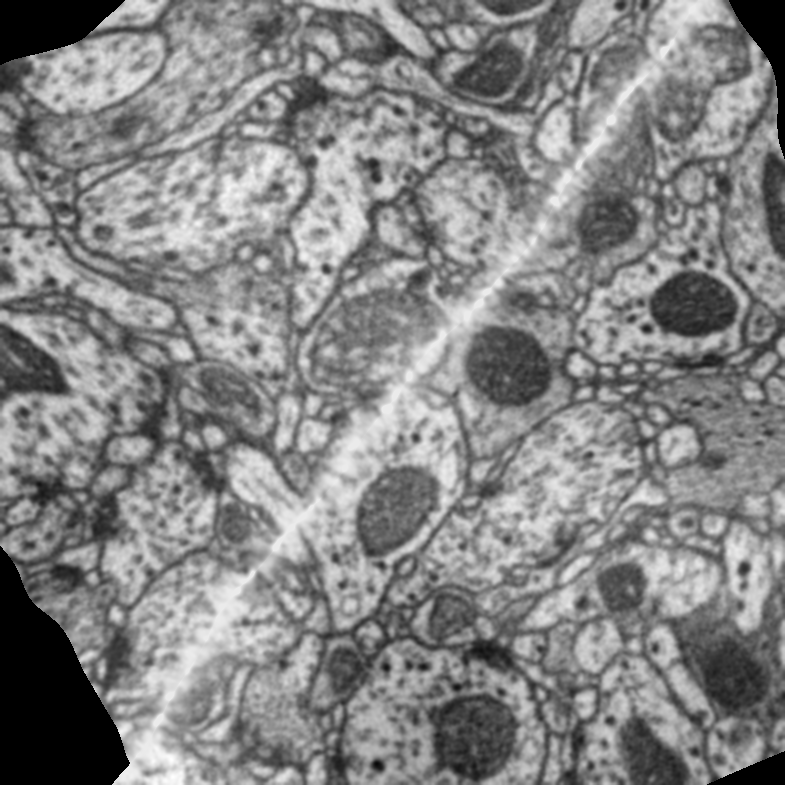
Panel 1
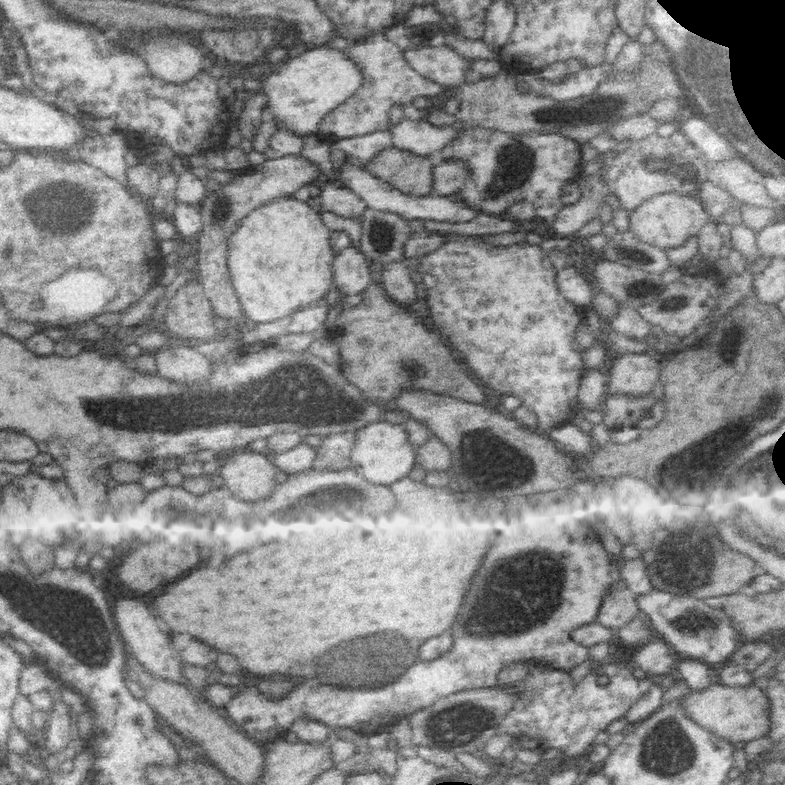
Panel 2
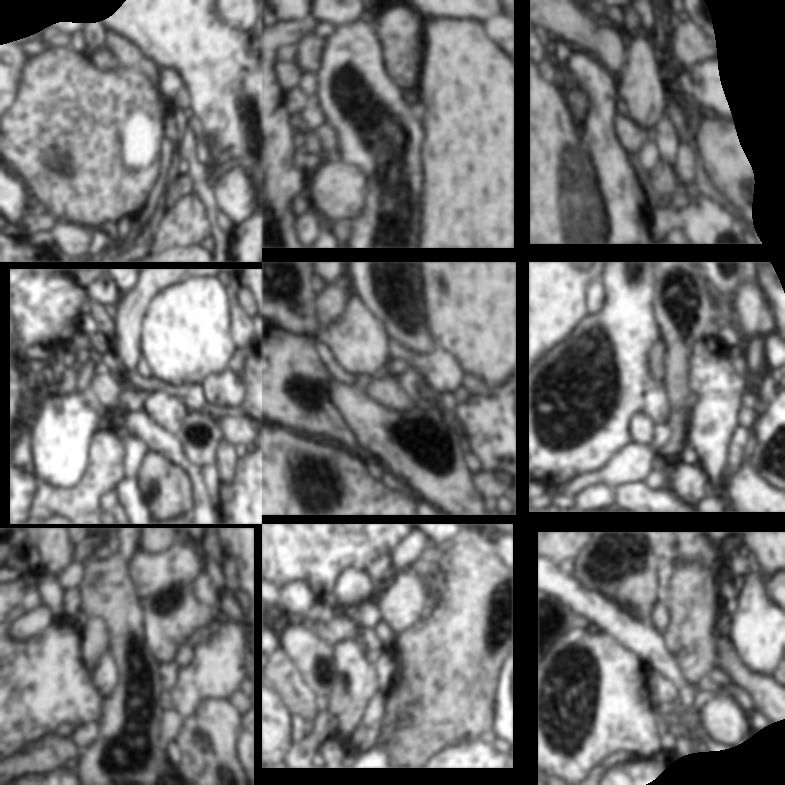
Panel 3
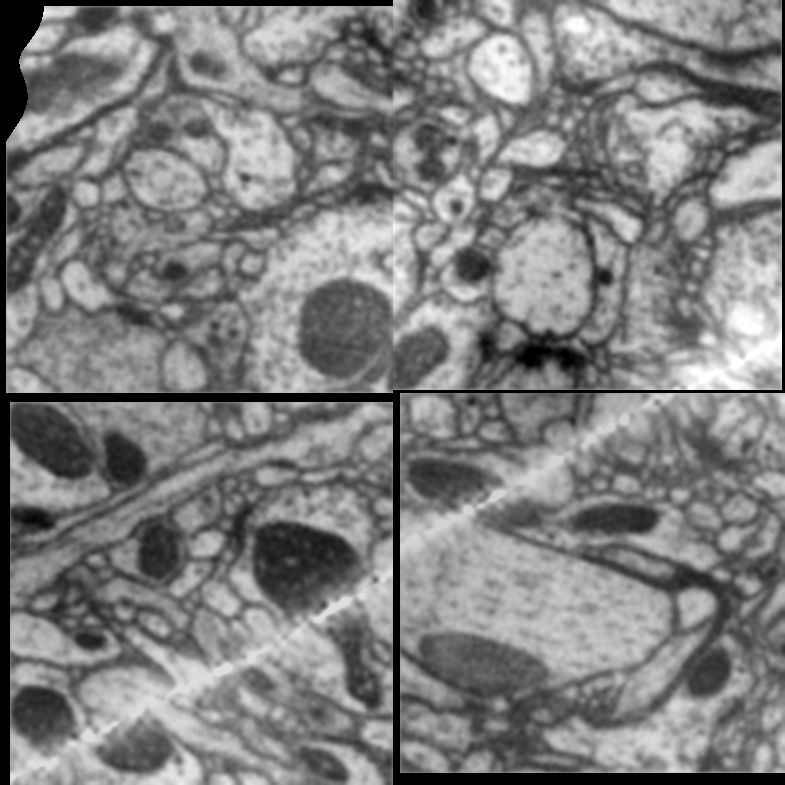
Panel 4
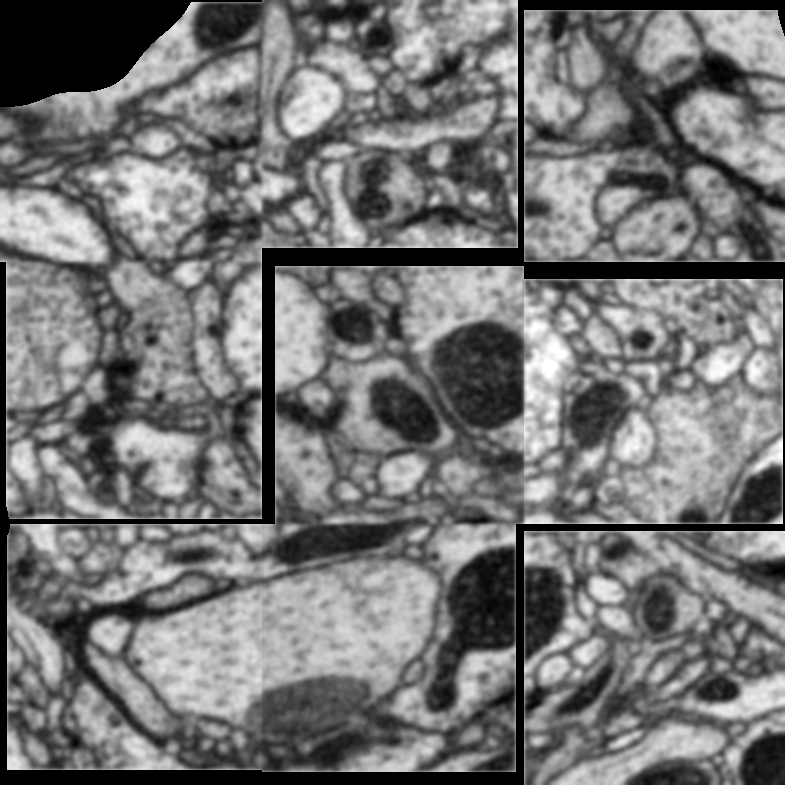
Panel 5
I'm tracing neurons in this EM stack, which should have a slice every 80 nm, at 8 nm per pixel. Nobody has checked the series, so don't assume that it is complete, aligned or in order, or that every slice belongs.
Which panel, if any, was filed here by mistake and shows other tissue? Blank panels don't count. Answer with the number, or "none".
1

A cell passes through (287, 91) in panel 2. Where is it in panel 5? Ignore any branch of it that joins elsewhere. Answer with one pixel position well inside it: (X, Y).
(311, 100)

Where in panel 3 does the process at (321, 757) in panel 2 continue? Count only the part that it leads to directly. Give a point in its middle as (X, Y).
(642, 88)

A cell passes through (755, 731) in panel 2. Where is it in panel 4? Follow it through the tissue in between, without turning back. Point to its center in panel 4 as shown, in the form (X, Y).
(112, 687)

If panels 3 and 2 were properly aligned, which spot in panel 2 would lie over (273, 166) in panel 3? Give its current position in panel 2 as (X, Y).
(200, 429)

